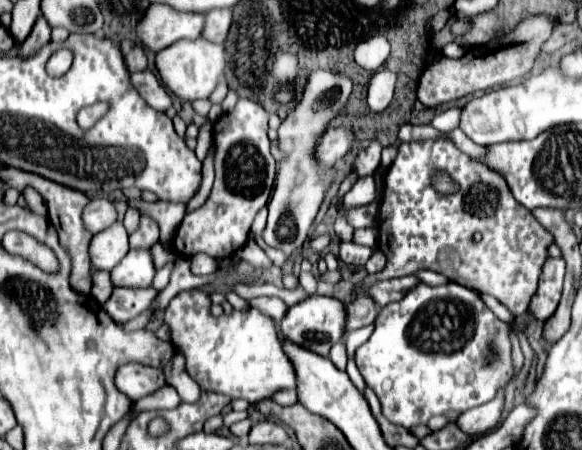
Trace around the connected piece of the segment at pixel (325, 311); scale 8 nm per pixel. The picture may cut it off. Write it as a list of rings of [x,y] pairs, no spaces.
[[[309,296],[295,306],[291,306],[285,318],[279,322],[279,336],[307,348],[319,356],[327,356],[329,348],[341,340],[341,330],[345,328],[345,306],[343,302],[327,296]]]

